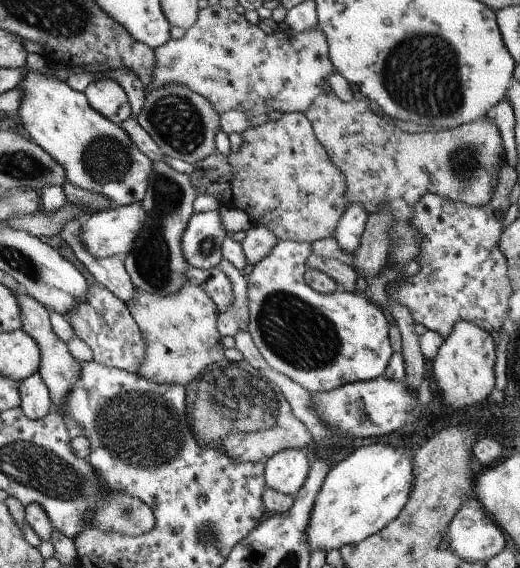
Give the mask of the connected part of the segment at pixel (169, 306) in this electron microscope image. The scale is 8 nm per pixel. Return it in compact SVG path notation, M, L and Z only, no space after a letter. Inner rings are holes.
M185 283L174 294L162 296L156 293L134 289L134 296L126 303L145 341L145 361L140 369L140 375L158 384L194 384L194 379L202 371L215 362L225 360L222 335L217 330L219 311L213 300L196 285Z

